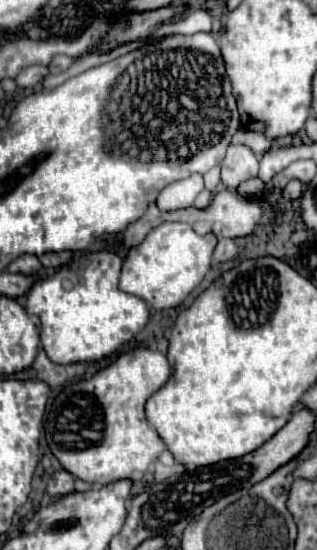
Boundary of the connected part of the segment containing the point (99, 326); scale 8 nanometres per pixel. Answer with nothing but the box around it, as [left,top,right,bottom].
[26,253,148,365]

